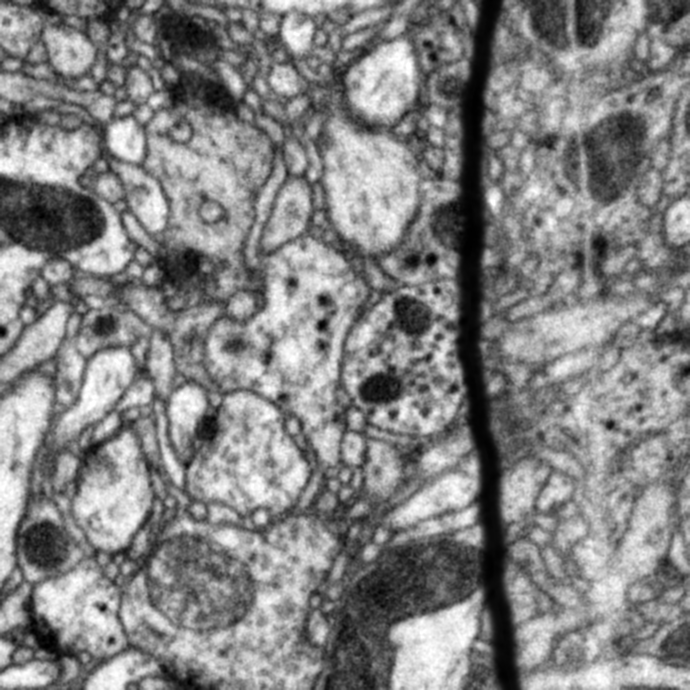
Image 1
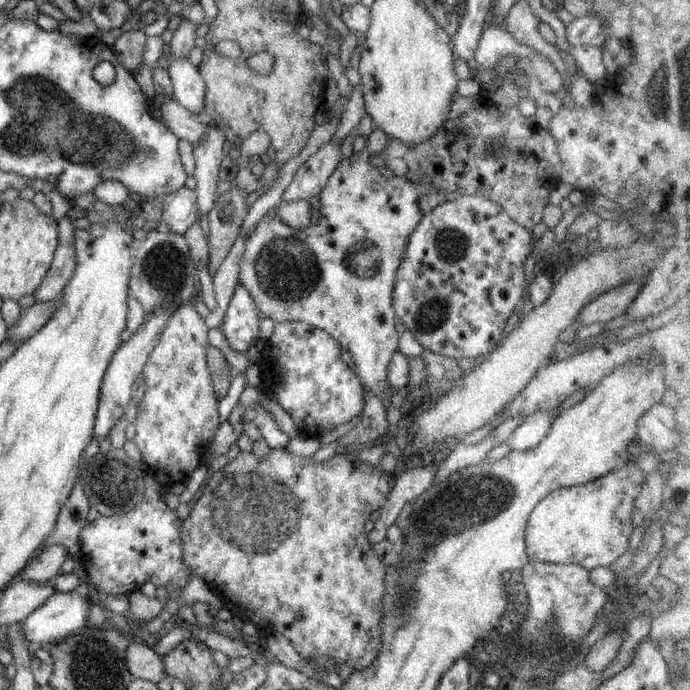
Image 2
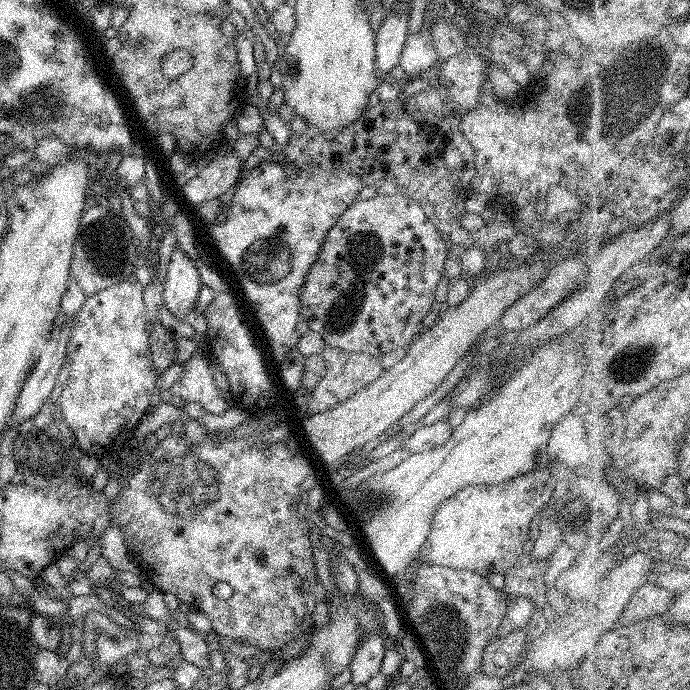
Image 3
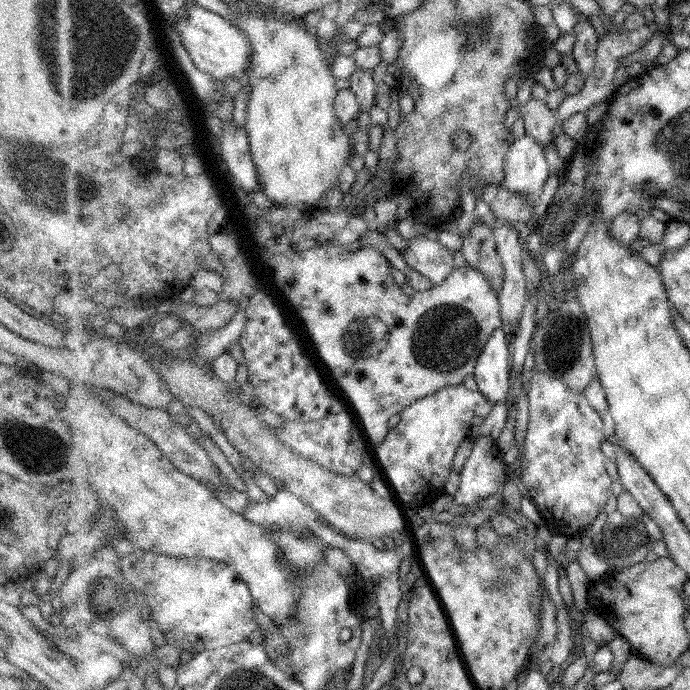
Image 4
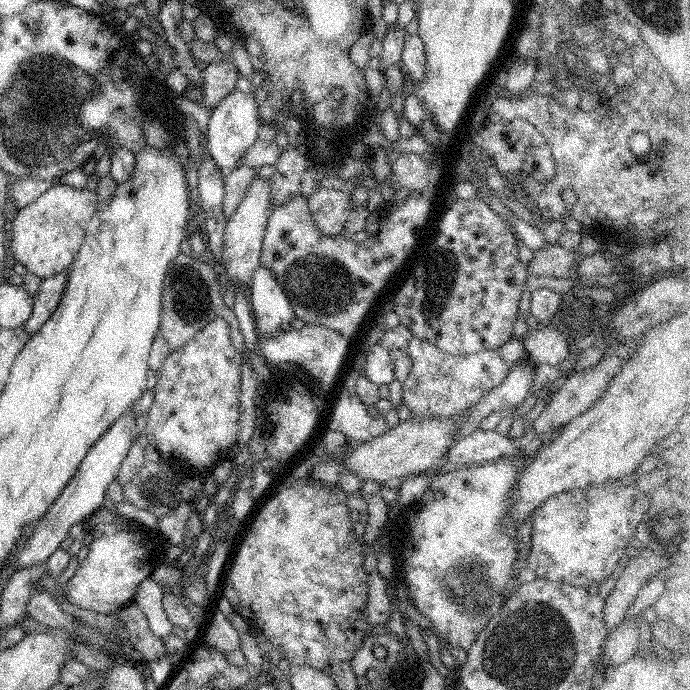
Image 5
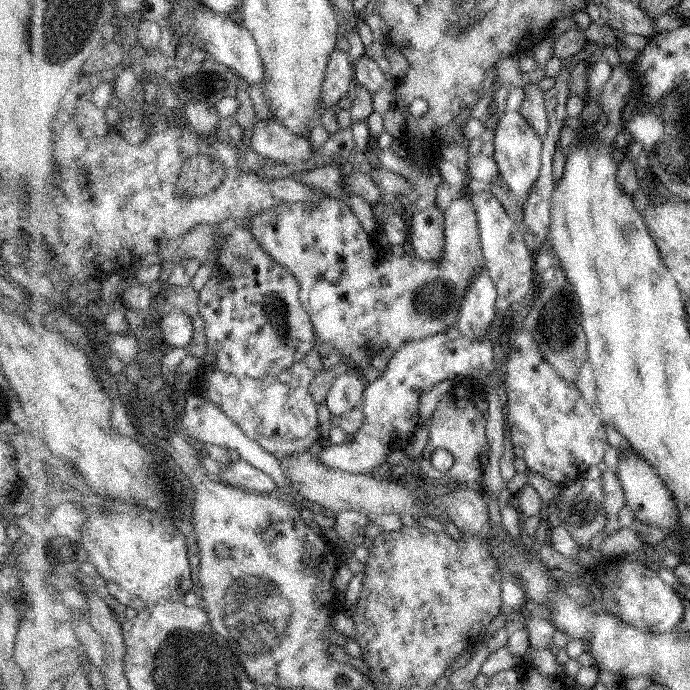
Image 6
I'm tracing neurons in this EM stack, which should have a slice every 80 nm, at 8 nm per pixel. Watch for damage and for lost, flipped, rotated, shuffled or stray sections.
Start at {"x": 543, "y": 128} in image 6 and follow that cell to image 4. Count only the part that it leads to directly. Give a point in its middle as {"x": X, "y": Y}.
{"x": 539, "y": 122}

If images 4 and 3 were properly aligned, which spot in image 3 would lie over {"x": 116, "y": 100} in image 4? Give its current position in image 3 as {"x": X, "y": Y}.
{"x": 549, "y": 19}

